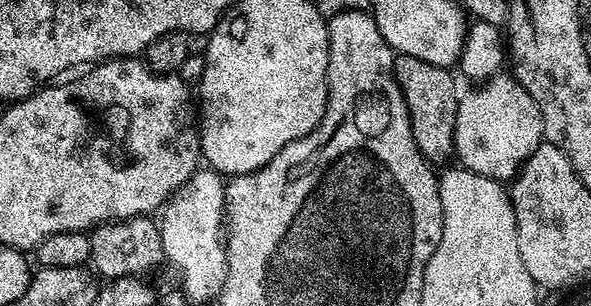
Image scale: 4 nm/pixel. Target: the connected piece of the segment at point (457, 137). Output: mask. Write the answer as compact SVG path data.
M497 73L492 78L483 80L477 86L480 87L477 91L472 91L460 99L454 125L454 155L457 160L460 158L459 166L497 181L515 179L516 172L538 150L541 143L545 142L542 113L534 97L530 97L530 93L526 93L523 85L511 74L504 74Z

